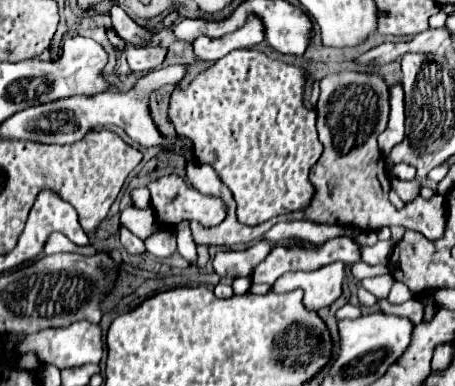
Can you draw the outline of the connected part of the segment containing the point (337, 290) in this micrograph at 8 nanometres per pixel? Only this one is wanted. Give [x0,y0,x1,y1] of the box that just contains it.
[273,262,345,310]

